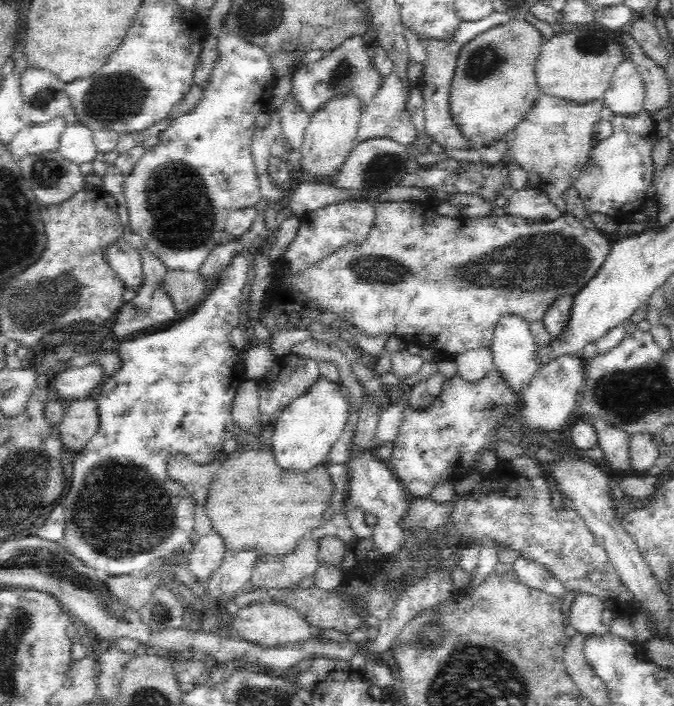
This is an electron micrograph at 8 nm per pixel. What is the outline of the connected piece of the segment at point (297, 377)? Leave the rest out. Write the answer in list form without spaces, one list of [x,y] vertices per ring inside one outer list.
[[[292,354],[277,357],[273,371],[258,380],[260,383],[259,398],[259,422],[260,428],[271,428],[278,420],[280,414],[290,406],[292,402],[308,394],[316,384],[320,384],[324,379],[320,372],[320,360],[316,357],[293,357]]]

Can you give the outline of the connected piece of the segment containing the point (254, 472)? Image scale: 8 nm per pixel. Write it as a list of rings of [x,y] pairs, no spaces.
[[[261,446],[260,450],[248,450],[236,458],[228,458],[216,472],[208,488],[204,512],[227,554],[285,555],[322,523],[322,514],[330,504],[333,491],[326,465],[310,470],[312,474],[280,474],[276,468],[272,452]]]

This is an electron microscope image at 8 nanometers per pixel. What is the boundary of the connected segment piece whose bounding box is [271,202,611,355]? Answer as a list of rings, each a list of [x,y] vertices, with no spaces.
[[[378,202],[375,203],[375,218],[372,226],[367,230],[367,235],[361,241],[352,239],[351,242],[342,243],[325,259],[319,260],[320,262],[316,262],[316,264],[308,265],[306,268],[302,268],[302,270],[293,270],[291,266],[288,266],[288,268],[280,266],[279,269],[274,267],[275,272],[272,275],[274,278],[271,284],[273,286],[285,284],[291,292],[299,294],[307,304],[316,306],[321,312],[344,315],[344,318],[350,320],[358,328],[370,335],[390,331],[400,337],[404,335],[416,338],[426,336],[426,338],[430,338],[428,348],[434,348],[437,352],[446,351],[451,355],[457,355],[465,350],[479,346],[489,347],[493,330],[503,314],[522,315],[528,322],[542,321],[544,311],[549,308],[551,300],[562,293],[573,296],[604,264],[603,262],[608,256],[610,249],[610,244],[604,238],[604,234],[595,229],[586,228],[581,220],[567,213],[560,215],[554,222],[540,224],[508,214],[502,216],[490,214],[486,217],[466,219],[463,217],[440,216],[434,210],[425,211],[419,203]]]

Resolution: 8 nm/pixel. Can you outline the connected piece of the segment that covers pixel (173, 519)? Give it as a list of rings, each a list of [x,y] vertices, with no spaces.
[[[234,255],[226,269],[222,272],[220,281],[213,285],[200,304],[192,312],[190,318],[186,318],[182,324],[170,328],[170,330],[156,330],[141,335],[140,338],[120,340],[115,343],[113,350],[116,353],[119,365],[115,371],[108,373],[101,378],[100,392],[98,398],[94,399],[96,411],[98,411],[99,427],[97,433],[88,441],[88,444],[73,457],[72,488],[68,490],[66,498],[61,503],[64,506],[64,517],[66,519],[65,547],[76,558],[79,558],[90,568],[106,571],[111,576],[141,575],[148,564],[158,562],[158,558],[170,554],[170,552],[184,552],[190,546],[190,534],[193,531],[194,503],[188,493],[172,483],[166,474],[166,455],[170,452],[184,452],[190,454],[194,461],[200,464],[212,462],[218,452],[222,450],[222,443],[232,438],[235,422],[232,417],[233,405],[236,393],[248,378],[245,374],[243,360],[239,358],[239,350],[228,340],[232,328],[236,328],[240,322],[240,299],[242,288],[248,280],[248,272],[251,269],[250,260],[240,255]]]

